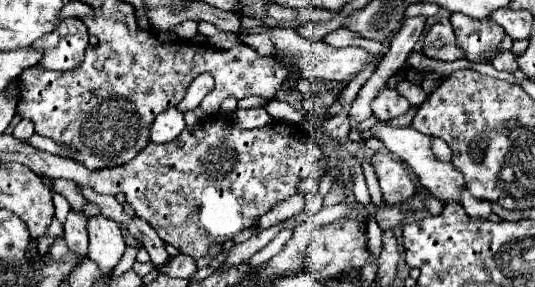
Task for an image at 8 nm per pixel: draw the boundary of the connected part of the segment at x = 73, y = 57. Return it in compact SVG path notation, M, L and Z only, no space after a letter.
M66 18L56 26L54 32L38 38L32 46L44 50L40 66L48 70L72 70L84 60L88 32L82 20Z

